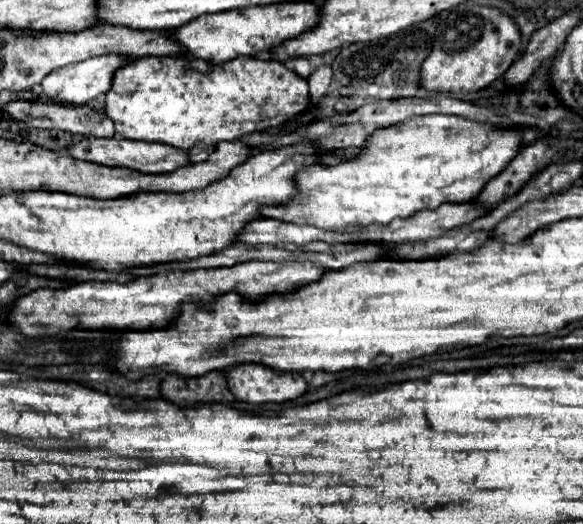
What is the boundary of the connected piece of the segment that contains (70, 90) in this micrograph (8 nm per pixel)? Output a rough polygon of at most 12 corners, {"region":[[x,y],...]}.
{"region":[[117,54],[53,70],[47,98],[85,104],[111,88]]}

